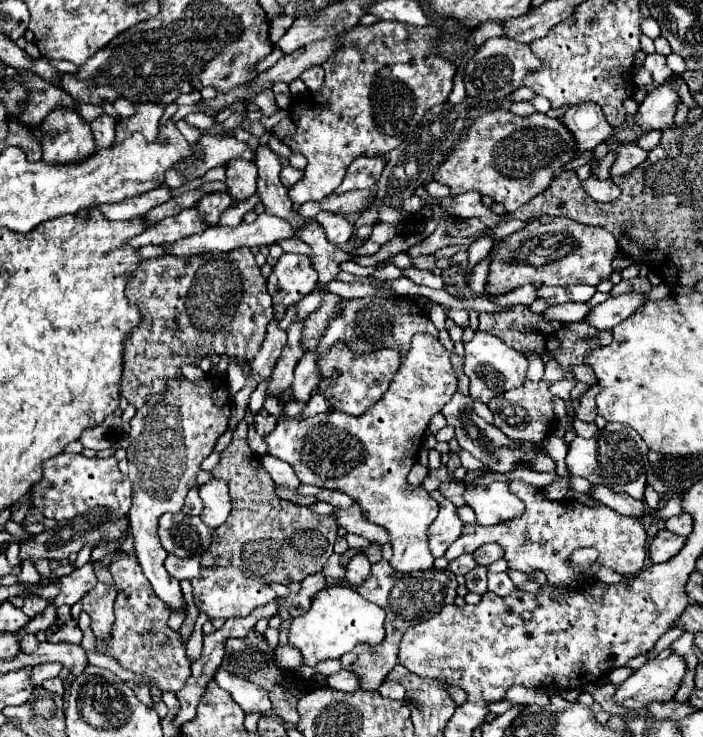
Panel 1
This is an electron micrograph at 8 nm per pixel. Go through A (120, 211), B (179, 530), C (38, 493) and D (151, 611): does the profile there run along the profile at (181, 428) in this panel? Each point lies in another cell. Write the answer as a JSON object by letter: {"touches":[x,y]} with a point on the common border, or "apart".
{"A":"apart","B":{"touches":[157,529]},"C":{"touches":[131,494]},"D":{"touches":[150,584]}}

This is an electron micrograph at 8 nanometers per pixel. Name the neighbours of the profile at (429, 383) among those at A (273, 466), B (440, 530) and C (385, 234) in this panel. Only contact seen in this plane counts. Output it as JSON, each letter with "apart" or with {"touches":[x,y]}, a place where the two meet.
{"A":{"touches":[288,463]},"B":{"touches":[427,531]},"C":"apart"}

